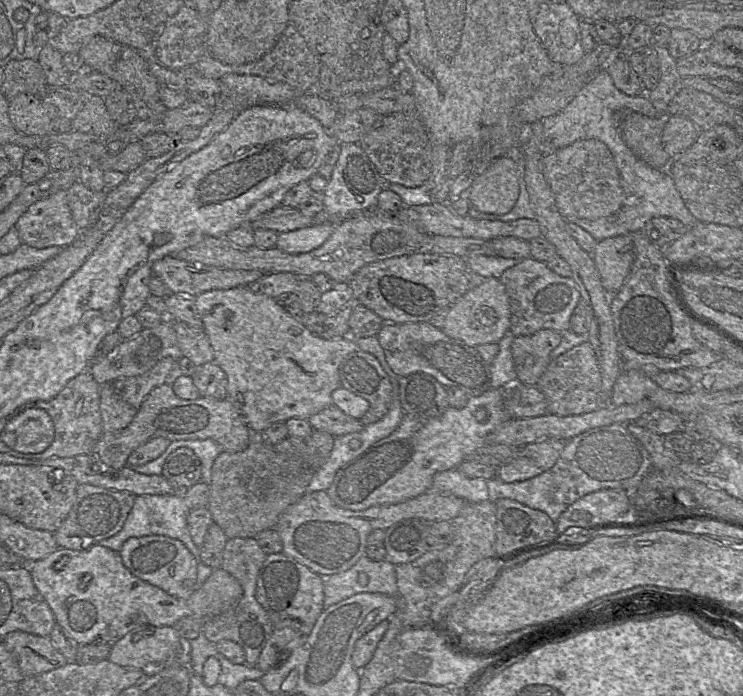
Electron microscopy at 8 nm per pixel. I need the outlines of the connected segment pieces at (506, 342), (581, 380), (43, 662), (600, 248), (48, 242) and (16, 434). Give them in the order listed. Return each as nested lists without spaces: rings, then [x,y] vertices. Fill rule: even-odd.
[[[509,329],[497,342],[499,352],[490,364],[492,388],[508,387],[512,383],[518,382],[511,354],[513,339],[514,336]]]
[[[584,342],[552,360],[540,377],[537,387],[548,402],[548,413],[558,416],[571,416],[593,412],[602,405],[601,372],[595,352],[589,343]]]
[[[16,630],[2,641],[26,677],[63,667],[68,662],[46,636]]]
[[[631,235],[598,241],[591,255],[604,289],[614,295],[625,283],[634,262]]]
[[[59,191],[33,203],[20,216],[15,227],[21,242],[37,249],[51,246],[66,247],[75,241],[80,232],[68,205],[67,191]]]
[[[32,407],[8,420],[1,439],[13,450],[37,453],[51,444],[54,434],[54,424],[49,414],[43,409]]]

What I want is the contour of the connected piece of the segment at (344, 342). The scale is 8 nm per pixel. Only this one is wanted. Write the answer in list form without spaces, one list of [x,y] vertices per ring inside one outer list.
[[[247,286],[210,290],[194,296],[193,299],[195,301],[198,313],[201,316],[203,329],[209,337],[210,343],[213,347],[214,361],[227,375],[227,398],[241,411],[250,431],[255,434],[255,438],[257,438],[258,434],[276,422],[286,422],[291,418],[308,420],[311,416],[321,412],[333,404],[332,393],[335,389],[341,386],[339,365],[349,354],[359,349],[355,338],[349,335],[341,338],[327,339],[319,334],[314,334],[301,323],[299,318],[291,315],[274,298],[264,294],[255,293]]]

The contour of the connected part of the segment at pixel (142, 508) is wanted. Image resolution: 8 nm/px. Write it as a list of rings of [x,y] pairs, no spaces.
[[[181,494],[176,495],[137,495],[122,529],[115,535],[101,540],[99,543],[104,547],[119,552],[126,540],[131,537],[147,535],[164,535],[181,541],[200,560],[201,547],[197,546],[189,532],[187,517],[190,509],[185,504]]]

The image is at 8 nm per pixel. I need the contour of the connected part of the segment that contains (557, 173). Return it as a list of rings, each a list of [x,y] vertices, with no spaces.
[[[597,139],[578,140],[564,148],[547,151],[543,156],[543,171],[564,219],[608,217],[617,213],[624,203],[625,193],[614,158],[608,147]]]

